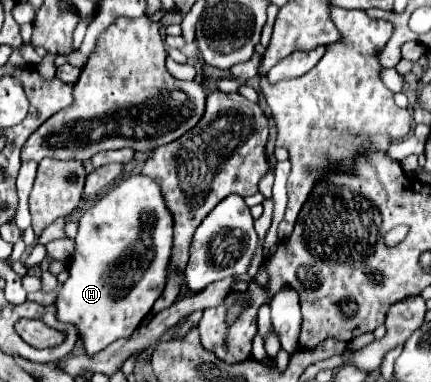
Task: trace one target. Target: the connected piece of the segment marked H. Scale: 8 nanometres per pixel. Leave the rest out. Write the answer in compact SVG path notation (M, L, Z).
M143 173L123 179L85 211L79 221L75 243L75 253L69 259L69 279L63 283L55 307L59 321L73 323L79 329L87 355L95 355L113 341L129 337L149 315L153 303L165 289L173 249L173 217L163 201L159 181Z

